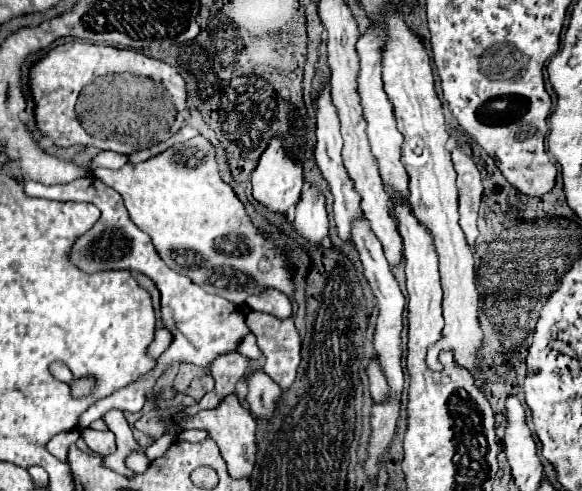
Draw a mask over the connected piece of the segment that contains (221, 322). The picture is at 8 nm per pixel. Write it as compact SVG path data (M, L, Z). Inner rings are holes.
M93 175L79 179L79 181L73 181L73 183L67 183L67 185L41 185L37 181L25 181L25 179L21 179L21 181L25 185L25 193L31 197L49 197L50 200L93 203L101 211L101 219L99 219L99 223L95 223L95 227L89 233L79 237L79 241L73 245L71 261L75 261L75 265L79 265L79 269L83 269L85 273L107 271L107 269L127 269L127 271L141 271L147 277L151 277L161 291L163 321L171 329L171 333L175 335L171 347L157 359L157 369L147 373L147 377L141 377L135 385L129 385L127 389L119 389L119 393L113 393L111 397L91 405L91 409L87 409L87 413L83 413L83 417L79 419L79 427L89 427L93 421L101 419L111 409L131 411L131 413L141 411L145 405L145 395L147 395L149 387L155 385L157 377L165 371L165 367L169 363L185 361L185 363L193 363L197 367L209 369L211 363L219 355L233 353L237 349L239 341L247 333L251 333L249 327L245 325L245 315L243 315L239 305L235 305L219 295L207 293L197 283L193 283L189 277L175 273L173 269L169 269L163 263L163 259L159 257L157 249L151 243L151 237L133 225L133 221L123 205L123 197L115 189L103 185Z

